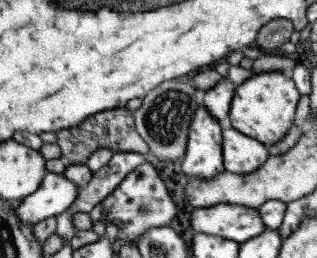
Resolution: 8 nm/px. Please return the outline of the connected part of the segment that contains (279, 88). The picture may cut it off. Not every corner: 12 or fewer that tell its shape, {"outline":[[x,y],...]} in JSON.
{"outline":[[279,71],[236,87],[232,127],[261,144],[293,126],[301,94]]}

